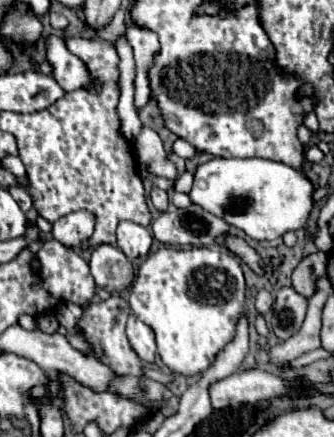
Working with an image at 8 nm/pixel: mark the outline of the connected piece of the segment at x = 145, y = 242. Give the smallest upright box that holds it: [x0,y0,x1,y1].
[117,222,151,260]

